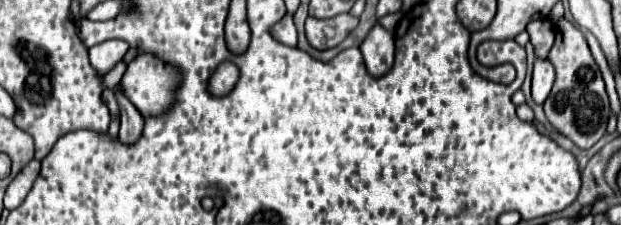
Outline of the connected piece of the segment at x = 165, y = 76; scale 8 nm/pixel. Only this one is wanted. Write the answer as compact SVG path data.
M139 53L127 65L127 71L121 79L121 91L137 107L137 111L143 117L157 117L157 115L167 113L171 109L169 105L175 103L175 93L177 93L179 83L181 83L181 73L177 69L173 69L173 65L167 65L157 55Z

